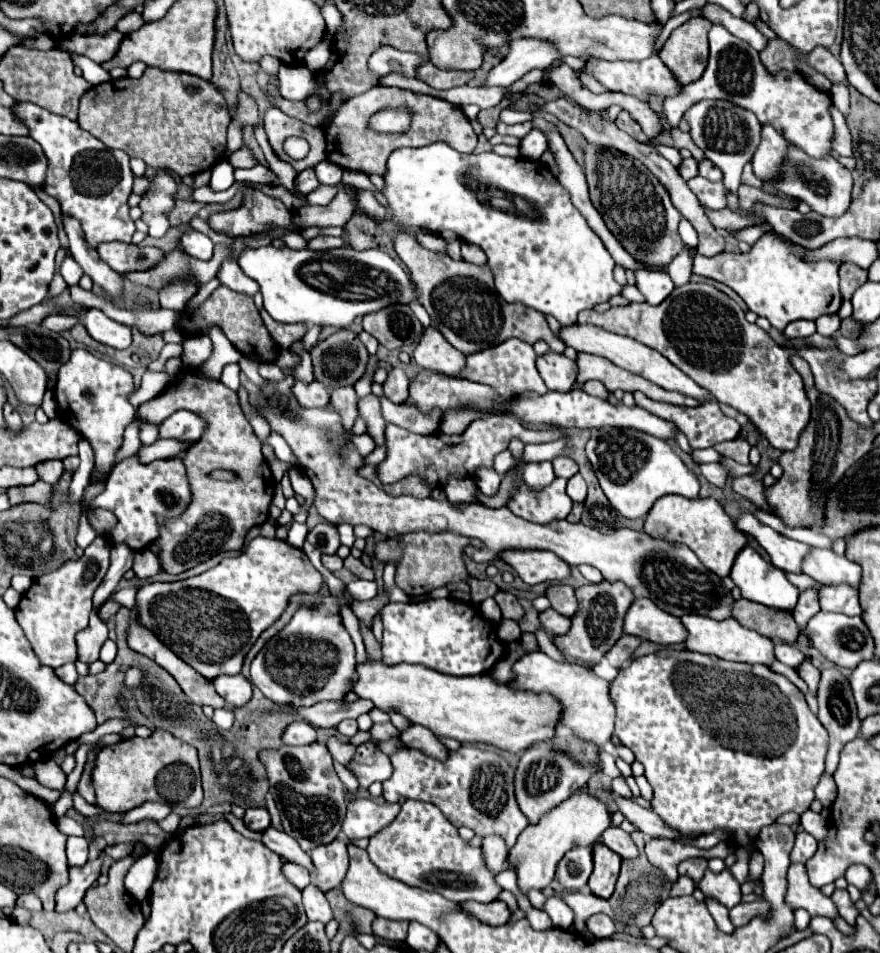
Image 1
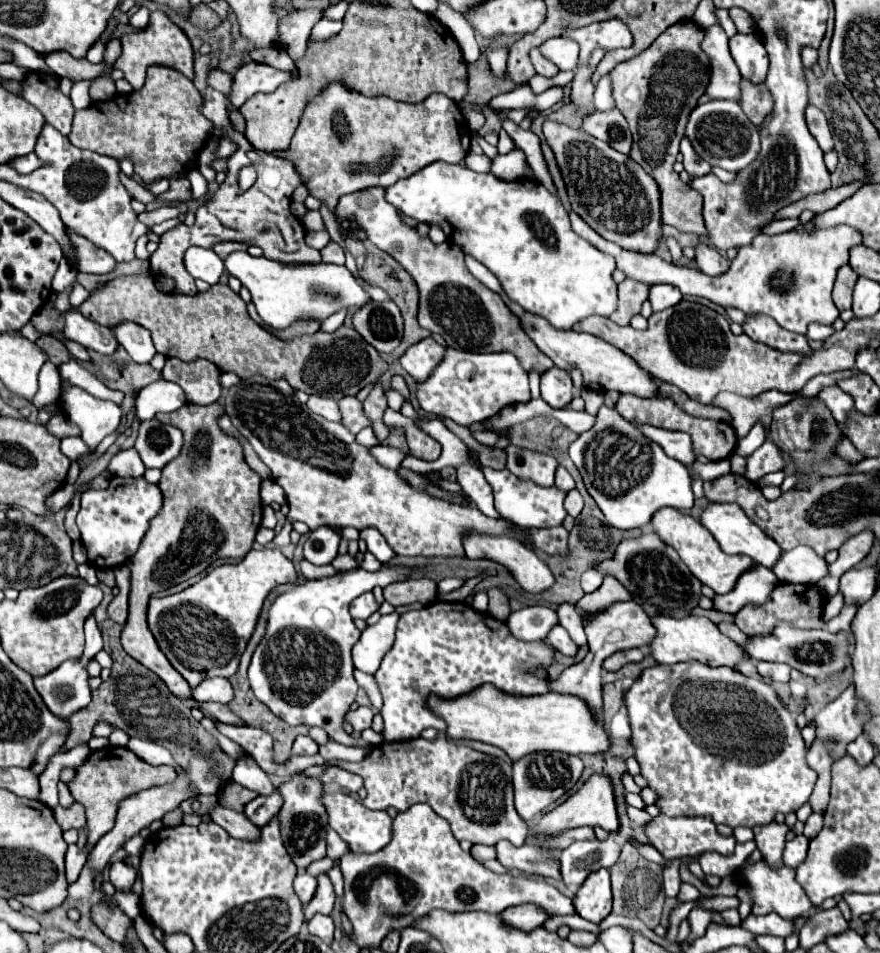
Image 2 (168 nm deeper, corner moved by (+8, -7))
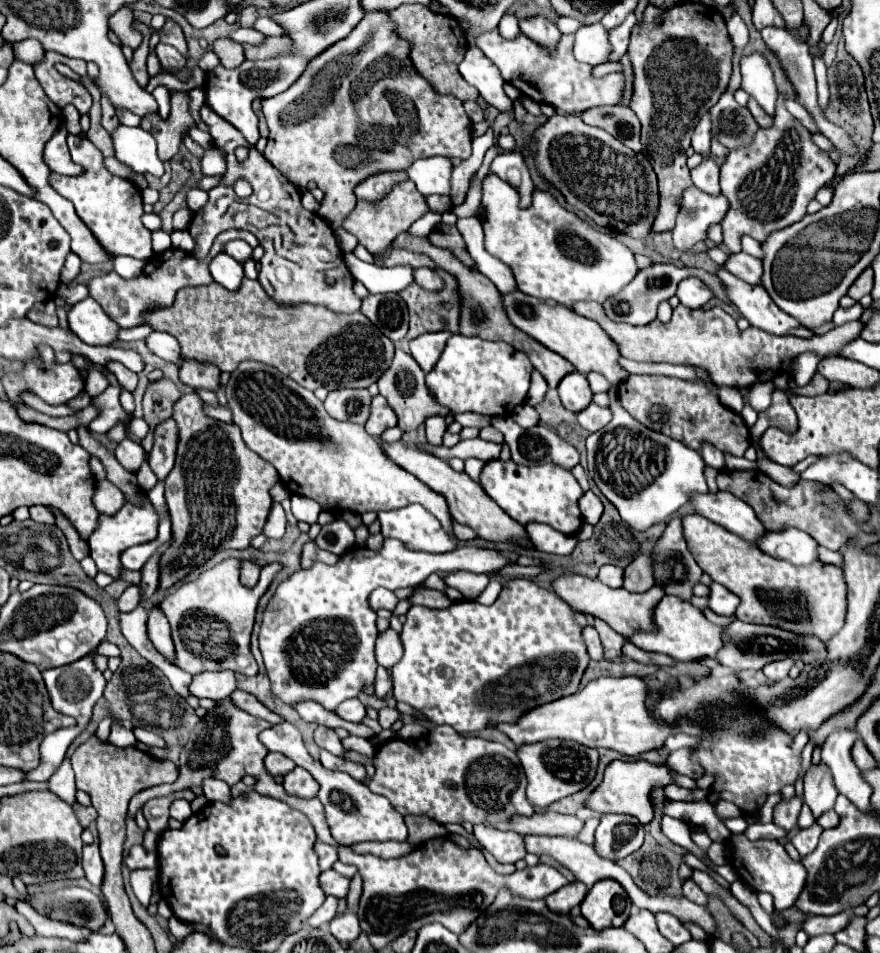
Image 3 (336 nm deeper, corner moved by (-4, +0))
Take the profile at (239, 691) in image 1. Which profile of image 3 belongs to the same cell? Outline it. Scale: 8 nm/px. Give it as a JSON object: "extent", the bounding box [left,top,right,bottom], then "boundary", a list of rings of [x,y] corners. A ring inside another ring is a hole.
{"extent":[190,670,236,700],"boundary":[[[228,670],[220,672],[202,672],[194,676],[190,684],[190,692],[196,698],[212,698],[212,700],[224,700],[236,690],[236,676]]]}

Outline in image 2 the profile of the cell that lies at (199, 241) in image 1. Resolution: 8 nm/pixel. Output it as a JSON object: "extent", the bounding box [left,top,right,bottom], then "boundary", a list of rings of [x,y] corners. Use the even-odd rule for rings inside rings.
{"extent":[184,247,224,285],"boundary":[[[190,247],[184,257],[186,269],[194,279],[202,279],[208,285],[216,285],[218,279],[224,273],[222,259],[212,251],[204,247]]]}

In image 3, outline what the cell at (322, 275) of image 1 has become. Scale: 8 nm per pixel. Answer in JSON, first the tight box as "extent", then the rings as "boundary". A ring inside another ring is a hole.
{"extent":[224,240,254,262],"boundary":[[[232,240],[232,242],[226,244],[224,252],[230,254],[234,260],[242,260],[244,262],[244,260],[250,260],[252,258],[254,248],[248,242],[244,242],[244,240]]]}

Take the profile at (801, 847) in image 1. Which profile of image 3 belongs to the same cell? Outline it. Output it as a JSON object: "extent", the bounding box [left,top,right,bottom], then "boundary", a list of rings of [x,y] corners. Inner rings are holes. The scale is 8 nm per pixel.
{"extent":[792,824,822,856],"boundary":[[[812,824],[810,828],[800,830],[796,836],[792,836],[792,844],[796,846],[796,850],[800,852],[800,856],[808,856],[816,846],[818,846],[818,838],[822,834],[822,828],[818,824]]]}

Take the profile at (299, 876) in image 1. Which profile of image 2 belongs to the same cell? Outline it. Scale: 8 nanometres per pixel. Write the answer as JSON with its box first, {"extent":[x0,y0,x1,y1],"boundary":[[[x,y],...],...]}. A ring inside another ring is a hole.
{"extent":[294,873,318,903],"boundary":[[[298,873],[298,877],[294,879],[294,889],[296,889],[296,893],[300,895],[302,903],[308,903],[308,901],[314,897],[316,887],[318,887],[316,877],[312,877],[312,875],[308,875],[308,873]]]}

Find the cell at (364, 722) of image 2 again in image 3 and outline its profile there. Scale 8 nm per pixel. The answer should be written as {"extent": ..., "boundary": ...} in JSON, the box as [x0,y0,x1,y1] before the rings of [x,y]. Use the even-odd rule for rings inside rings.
{"extent":[378,708,400,728],"boundary":[[[382,708],[382,710],[378,710],[378,722],[380,722],[382,728],[390,728],[398,718],[400,718],[400,714],[394,708]]]}

